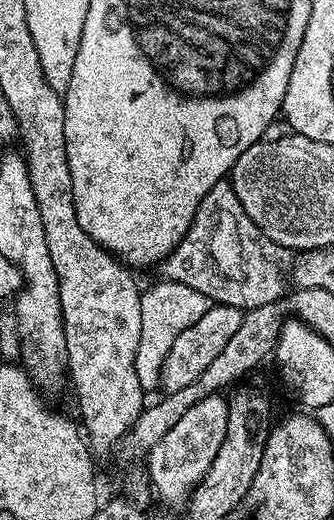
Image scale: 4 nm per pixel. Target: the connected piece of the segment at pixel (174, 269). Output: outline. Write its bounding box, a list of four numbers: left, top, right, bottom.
[162,179,293,310]

